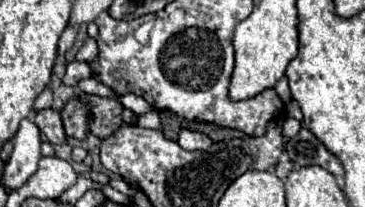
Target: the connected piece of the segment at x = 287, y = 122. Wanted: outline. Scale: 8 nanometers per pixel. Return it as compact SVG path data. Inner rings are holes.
M286 117L286 119L282 121L282 135L284 135L286 139L294 137L298 131L300 131L300 121L296 121L296 119L292 119L292 117Z

